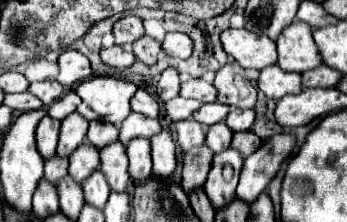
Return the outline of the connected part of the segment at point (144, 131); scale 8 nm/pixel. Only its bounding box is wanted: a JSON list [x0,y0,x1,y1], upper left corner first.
[119,113,161,145]

